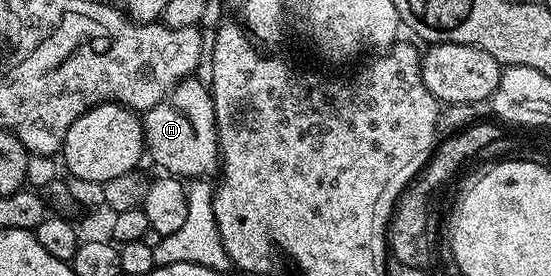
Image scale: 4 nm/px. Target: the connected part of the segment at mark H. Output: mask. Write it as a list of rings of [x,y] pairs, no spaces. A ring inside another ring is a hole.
[[[198,77],[183,79],[174,86],[168,98],[145,112],[142,130],[146,133],[146,151],[163,167],[162,171],[193,181],[217,172],[220,167],[218,121],[210,88]]]

